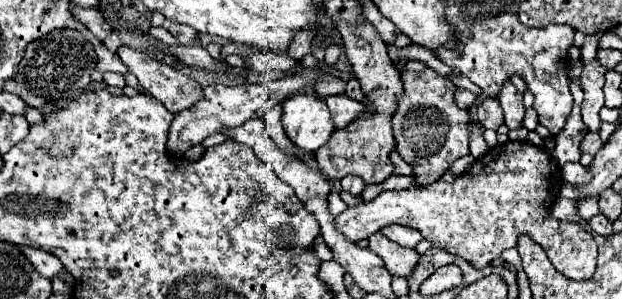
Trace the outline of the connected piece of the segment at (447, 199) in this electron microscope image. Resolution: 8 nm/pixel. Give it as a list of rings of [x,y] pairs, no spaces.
[[[508,141],[508,143],[496,145],[482,159],[476,159],[472,163],[472,167],[464,175],[460,175],[454,183],[444,183],[438,179],[438,183],[432,183],[426,187],[412,187],[412,189],[404,189],[404,191],[382,191],[370,203],[366,201],[360,207],[352,207],[352,209],[346,209],[344,213],[340,213],[336,217],[336,227],[346,239],[356,241],[356,239],[366,239],[366,235],[376,233],[392,223],[408,225],[408,227],[418,229],[422,233],[422,237],[428,239],[434,247],[446,249],[452,255],[466,259],[476,269],[490,265],[490,261],[494,257],[498,257],[502,253],[502,249],[516,247],[518,233],[528,233],[536,243],[542,245],[542,249],[548,253],[548,259],[552,261],[552,265],[562,265],[562,275],[566,275],[570,279],[578,279],[578,281],[590,279],[596,269],[596,249],[598,249],[596,241],[578,223],[558,221],[558,219],[550,217],[550,207],[556,201],[558,191],[562,187],[562,175],[560,175],[560,167],[554,161],[554,157],[546,155],[546,153],[550,153],[550,151],[534,147],[526,141],[524,143]]]

